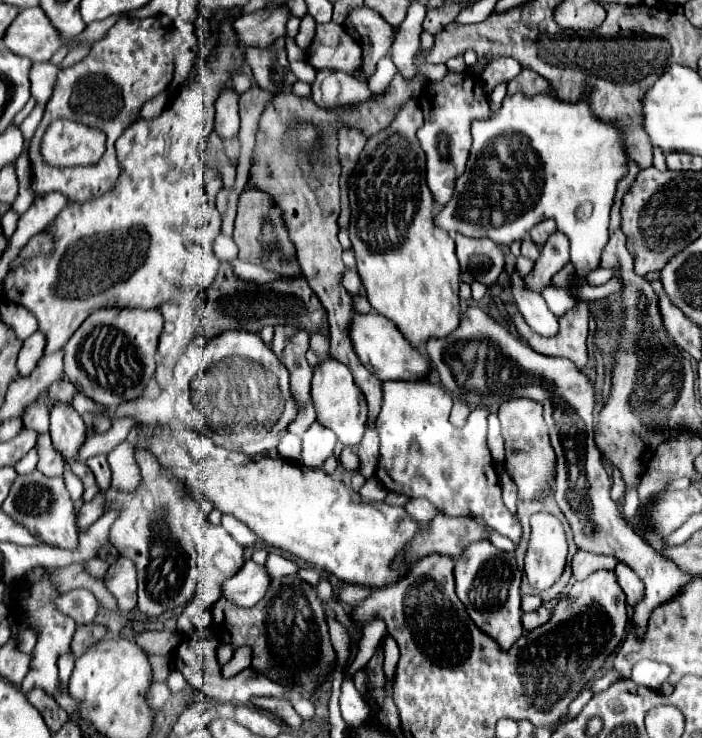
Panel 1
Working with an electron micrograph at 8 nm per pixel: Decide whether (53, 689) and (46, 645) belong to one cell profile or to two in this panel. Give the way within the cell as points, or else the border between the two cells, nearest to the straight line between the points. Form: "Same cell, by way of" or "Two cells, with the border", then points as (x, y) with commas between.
Same cell, by way of (48, 668)

